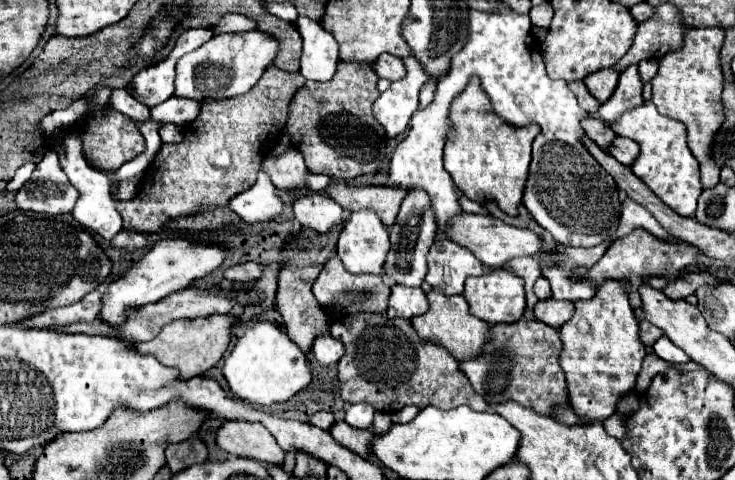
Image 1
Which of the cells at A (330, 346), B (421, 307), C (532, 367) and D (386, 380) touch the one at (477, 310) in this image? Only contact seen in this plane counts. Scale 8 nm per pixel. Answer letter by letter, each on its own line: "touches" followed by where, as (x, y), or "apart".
A: apart
B: apart
C: touches (508, 322)
D: apart

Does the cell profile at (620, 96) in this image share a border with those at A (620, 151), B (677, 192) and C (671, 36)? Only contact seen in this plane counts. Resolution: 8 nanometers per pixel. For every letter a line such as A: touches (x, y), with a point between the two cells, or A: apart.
A: apart
B: touches (625, 111)
C: touches (629, 65)

